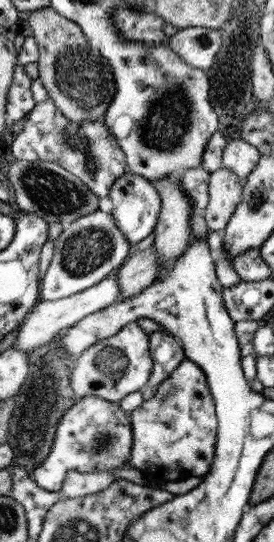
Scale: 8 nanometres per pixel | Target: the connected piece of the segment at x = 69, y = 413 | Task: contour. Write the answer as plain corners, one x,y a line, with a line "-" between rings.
96,395
82,397
64,412
50,452
32,470
31,476
42,488
50,492
63,489
69,473
93,473
97,470
115,471
118,478
131,478
139,485
146,485
148,476
141,472
132,472
128,463
133,437
129,415
119,407
118,402
110,402

